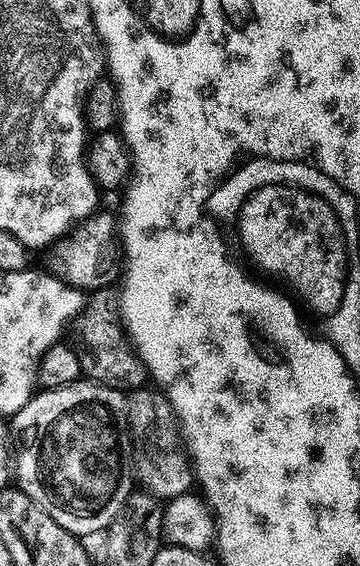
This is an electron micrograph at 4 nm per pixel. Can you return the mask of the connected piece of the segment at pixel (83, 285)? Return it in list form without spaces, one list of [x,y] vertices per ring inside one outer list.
[[[95,211],[68,239],[53,249],[53,275],[83,293],[91,294],[99,288],[117,285],[124,268],[124,253],[120,243],[120,224],[110,212]]]

